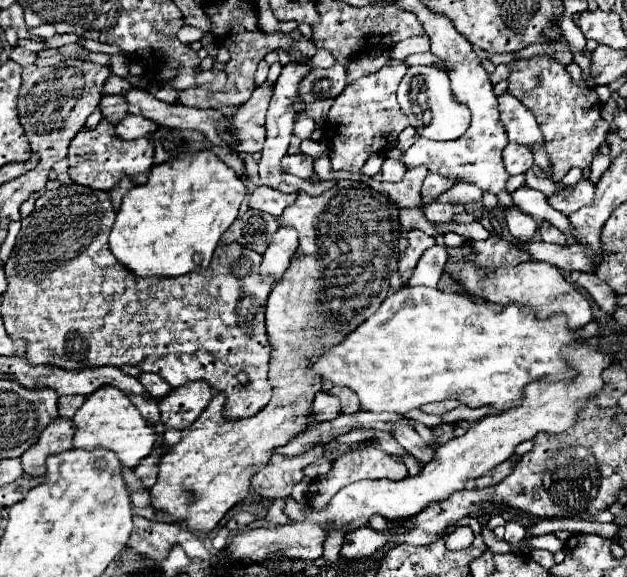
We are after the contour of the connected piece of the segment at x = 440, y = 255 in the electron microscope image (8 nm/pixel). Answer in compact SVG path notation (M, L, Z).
M434 245L432 249L424 251L424 255L420 257L420 261L410 277L410 285L436 287L442 271L444 271L446 259L448 259L448 247L446 245Z

